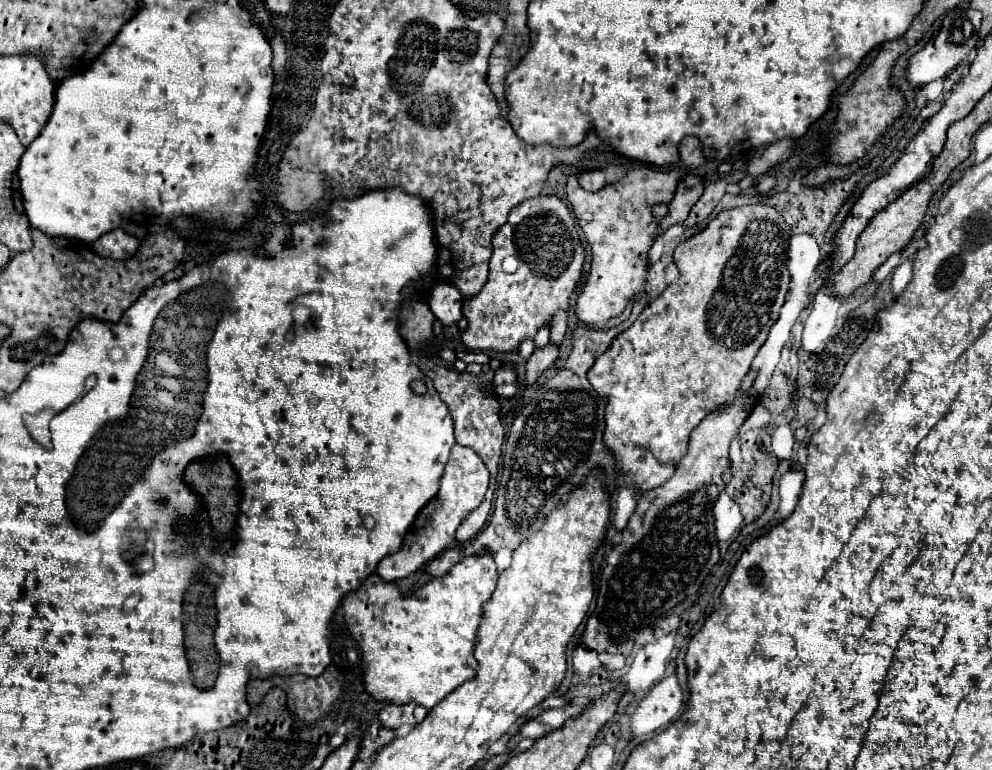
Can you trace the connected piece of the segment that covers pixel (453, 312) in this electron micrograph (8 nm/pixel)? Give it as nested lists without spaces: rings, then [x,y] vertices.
[[[439,283],[431,291],[429,307],[443,325],[453,325],[461,319],[463,301],[461,301],[461,295],[457,295],[457,289],[449,287],[447,283]]]

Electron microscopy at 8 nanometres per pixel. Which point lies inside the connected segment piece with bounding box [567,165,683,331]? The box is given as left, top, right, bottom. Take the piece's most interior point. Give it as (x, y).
(618, 224)

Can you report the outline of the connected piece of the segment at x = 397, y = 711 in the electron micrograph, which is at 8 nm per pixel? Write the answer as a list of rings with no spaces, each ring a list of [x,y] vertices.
[[[407,705],[407,711],[405,707],[383,707],[379,713],[379,719],[381,719],[381,725],[387,729],[399,729],[401,725],[415,721],[411,713],[411,705]]]

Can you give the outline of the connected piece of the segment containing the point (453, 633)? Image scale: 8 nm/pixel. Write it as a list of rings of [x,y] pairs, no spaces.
[[[491,555],[465,557],[453,571],[429,581],[413,595],[403,595],[395,583],[385,583],[371,573],[359,591],[347,593],[341,601],[347,629],[363,653],[365,691],[375,701],[393,705],[413,701],[431,709],[455,687],[473,679],[475,631],[481,605],[491,597],[495,583],[497,569]]]

